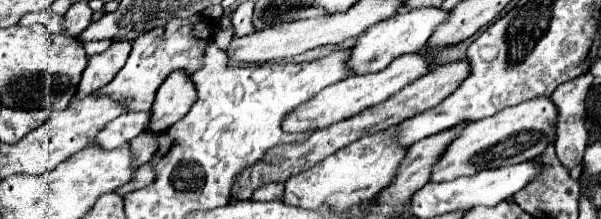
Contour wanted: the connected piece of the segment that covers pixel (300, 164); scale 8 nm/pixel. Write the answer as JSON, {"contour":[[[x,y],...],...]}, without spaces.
{"contour":[[[466,59],[462,61],[456,61],[456,63],[450,63],[450,65],[442,65],[442,67],[436,67],[432,69],[430,73],[426,73],[424,77],[412,81],[410,85],[402,87],[398,93],[394,93],[392,97],[388,97],[386,101],[354,115],[354,117],[348,117],[344,121],[338,121],[330,127],[324,127],[324,129],[318,129],[314,131],[308,139],[304,141],[298,141],[298,143],[286,143],[286,145],[276,145],[272,149],[266,151],[264,159],[260,159],[258,163],[246,167],[234,181],[232,185],[232,191],[230,191],[230,197],[232,199],[250,199],[254,189],[258,189],[260,185],[266,185],[266,183],[272,183],[272,181],[278,181],[278,183],[284,183],[288,177],[292,175],[298,175],[302,171],[308,171],[310,167],[314,167],[318,161],[326,159],[328,155],[336,153],[338,149],[342,149],[344,145],[350,145],[352,141],[364,137],[364,135],[372,135],[372,133],[378,133],[378,131],[384,131],[392,125],[396,125],[398,121],[404,121],[404,119],[410,119],[414,117],[414,113],[422,113],[422,109],[432,109],[434,105],[438,105],[438,101],[446,99],[450,93],[454,93],[454,89],[462,83],[462,77],[466,77],[466,73],[470,73],[470,65],[466,65]]]}

